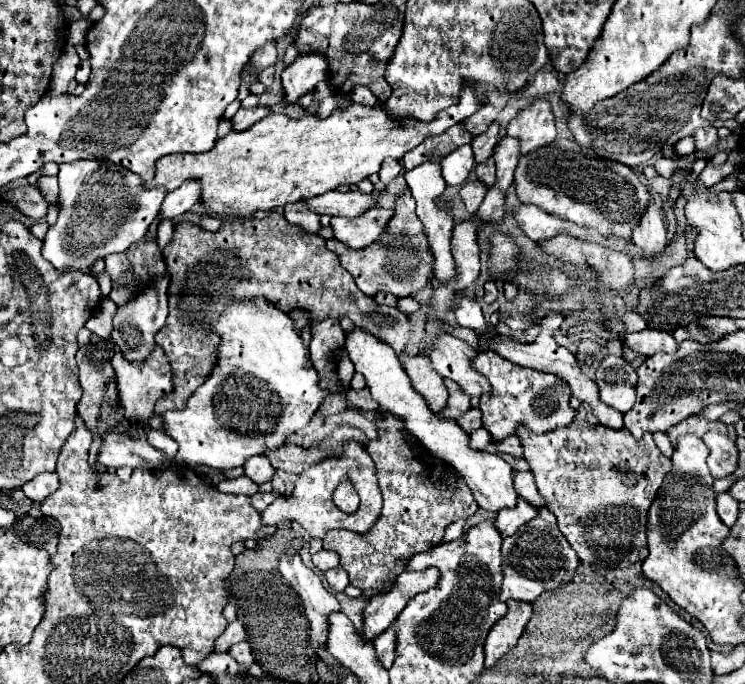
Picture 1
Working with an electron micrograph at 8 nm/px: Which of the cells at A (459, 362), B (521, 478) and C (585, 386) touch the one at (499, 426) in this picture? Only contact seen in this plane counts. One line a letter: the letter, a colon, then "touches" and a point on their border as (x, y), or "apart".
A: touches (481, 374)
B: apart
C: touches (534, 369)

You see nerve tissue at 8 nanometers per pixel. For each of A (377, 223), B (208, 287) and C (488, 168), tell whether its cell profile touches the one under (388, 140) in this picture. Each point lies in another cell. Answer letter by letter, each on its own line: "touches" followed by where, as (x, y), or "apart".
A: apart
B: touches (239, 216)
C: apart

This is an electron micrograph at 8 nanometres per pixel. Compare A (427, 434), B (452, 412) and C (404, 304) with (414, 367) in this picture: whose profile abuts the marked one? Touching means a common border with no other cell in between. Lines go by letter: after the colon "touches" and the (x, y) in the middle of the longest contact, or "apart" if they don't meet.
A: touches (415, 389)
B: touches (447, 398)
C: apart

